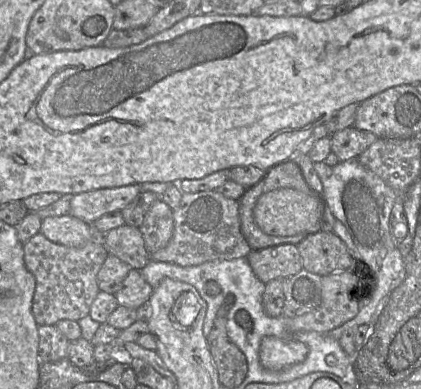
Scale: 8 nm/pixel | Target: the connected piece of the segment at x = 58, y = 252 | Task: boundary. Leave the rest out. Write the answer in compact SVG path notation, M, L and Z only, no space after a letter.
M39 232L23 244L23 250L25 265L36 280L32 314L38 326L86 317L100 291L97 274L109 254L103 242L70 247L54 243Z

